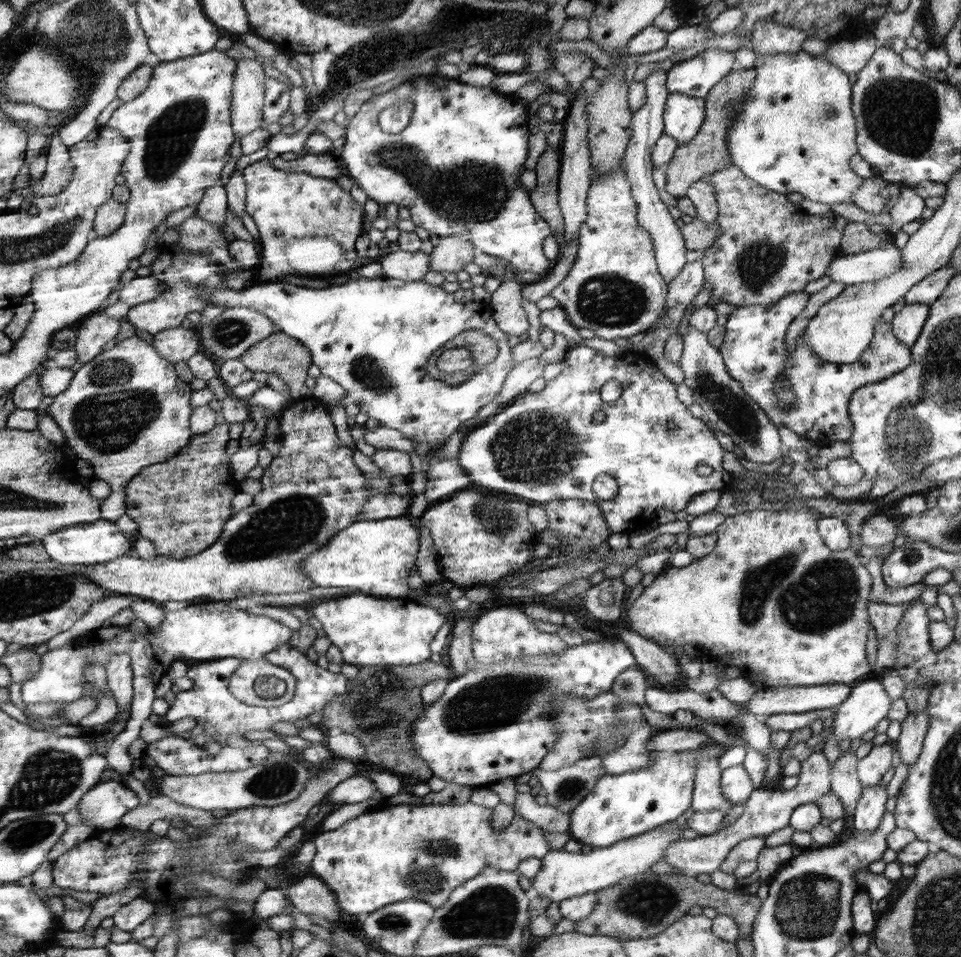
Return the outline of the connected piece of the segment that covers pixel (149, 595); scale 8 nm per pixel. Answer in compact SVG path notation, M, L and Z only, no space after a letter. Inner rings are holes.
M307 398L295 400L290 407L280 411L278 420L282 448L270 465L261 470L263 475L259 480L263 484L262 490L253 496L252 506L236 511L227 520L223 526L223 534L212 547L199 555L186 558L158 555L152 560L144 560L132 550L104 564L60 564L51 560L48 568L64 569L67 573L88 577L114 594L132 595L134 598L148 599L159 604L193 599L200 601L203 598L206 601L232 600L239 594L249 592L261 592L270 596L312 592L316 584L302 570L303 560L328 544L341 530L358 522L359 514L369 502L371 494L367 489L367 478L362 476L352 460L352 450L338 440L329 410L323 401Z

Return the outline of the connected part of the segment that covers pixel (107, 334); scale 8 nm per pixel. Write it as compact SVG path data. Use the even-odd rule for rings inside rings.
M104 310L82 319L82 322L74 328L76 333L75 349L77 352L77 364L74 370L78 370L84 363L90 362L102 352L102 346L106 342L116 338L120 330L120 321L110 318Z

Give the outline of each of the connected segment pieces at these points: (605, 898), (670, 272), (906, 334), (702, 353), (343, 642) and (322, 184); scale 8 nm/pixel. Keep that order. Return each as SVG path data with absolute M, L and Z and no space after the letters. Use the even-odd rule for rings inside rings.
M681 870L681 873L657 874L645 872L622 879L615 886L596 891L597 907L584 920L574 922L575 932L587 936L602 935L622 941L643 939L660 935L671 924L689 914L693 906L710 906L718 914L729 916L738 923L740 938L751 938L753 924L761 907L758 895L722 890L712 883L705 884L696 875Z
M659 68L644 80L647 102L644 103L640 110L633 111L631 114L631 138L628 141L627 150L624 151L623 162L624 174L626 174L627 180L631 182L632 196L635 198L636 206L639 208L636 216L640 226L650 234L650 240L652 240L655 248L655 257L658 260L659 273L664 280L670 282L683 271L687 263L686 253L688 250L686 250L686 244L684 244L684 238L680 234L680 228L678 228L676 220L670 215L668 206L663 204L660 199L660 194L652 177L654 166L652 166L651 161L651 148L665 133L663 131L663 112L669 95L665 85L666 79L666 72Z
M928 304L904 306L892 320L893 332L900 341L911 348L922 334L930 312L931 308Z
M689 326L689 331L685 334L679 334L683 340L683 353L679 360L679 365L684 373L684 384L689 386L694 391L694 402L700 404L706 420L716 424L716 428L728 434L732 438L734 445L740 447L744 451L746 460L752 460L756 464L770 464L774 460L783 458L787 452L783 445L782 437L779 435L779 427L777 427L764 412L763 408L756 404L756 401L744 392L740 381L734 380L728 373L723 361L723 353L714 348L708 340L706 340L706 332L700 332Z
M352 594L352 596L340 596L332 600L321 599L321 602L322 604L310 610L313 622L318 627L322 627L332 645L340 649L343 663L358 668L381 665L412 666L428 662L431 657L430 644L440 627L447 621L447 618L436 608L420 605L408 599L383 599L367 594Z
M267 158L246 166L242 170L247 187L245 211L258 227L260 262L256 268L258 281L280 281L288 274L296 276L330 278L348 274L356 264L356 240L362 236L362 206L355 202L350 192L342 190L334 180L310 176L306 172L286 172L270 164Z

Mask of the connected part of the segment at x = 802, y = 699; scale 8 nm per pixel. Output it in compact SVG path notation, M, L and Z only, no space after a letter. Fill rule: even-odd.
M828 684L820 687L770 687L769 689L759 689L752 698L748 700L746 709L763 719L772 714L804 714L804 712L814 712L814 710L830 710L840 706L846 698L850 696L849 685Z

